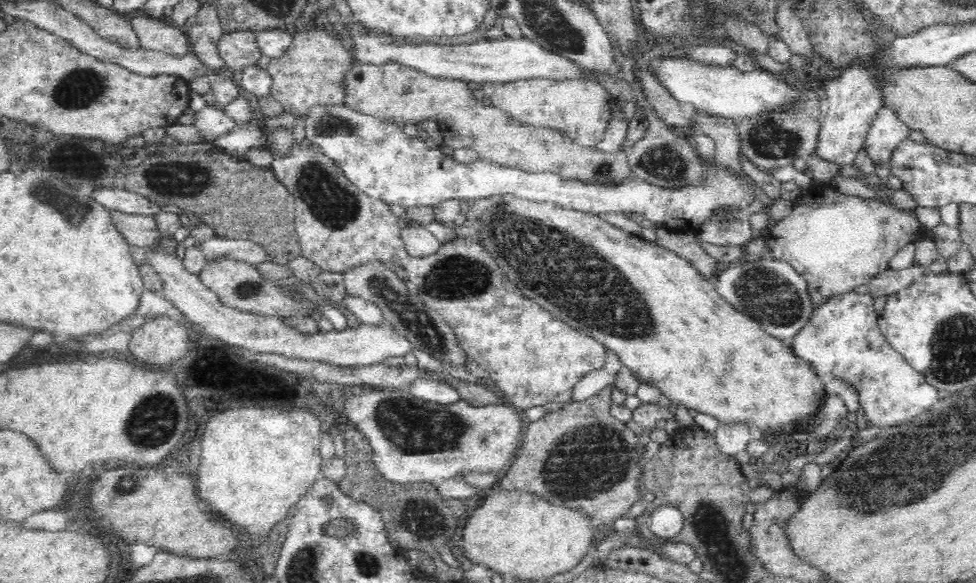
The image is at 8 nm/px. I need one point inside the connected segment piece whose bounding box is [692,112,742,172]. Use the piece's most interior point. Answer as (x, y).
(724, 131)

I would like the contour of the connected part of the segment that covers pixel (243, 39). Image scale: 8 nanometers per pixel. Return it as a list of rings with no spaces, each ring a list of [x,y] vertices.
[[[252,31],[225,32],[218,41],[217,49],[224,72],[237,75],[254,66],[262,55]]]

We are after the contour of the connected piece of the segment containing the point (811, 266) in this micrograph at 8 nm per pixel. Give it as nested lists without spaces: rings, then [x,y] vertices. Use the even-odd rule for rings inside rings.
[[[822,186],[818,189],[802,191],[789,199],[793,208],[791,214],[786,216],[784,220],[777,222],[772,228],[770,235],[765,239],[765,247],[772,254],[771,258],[773,260],[790,264],[790,266],[796,270],[796,273],[806,281],[806,289],[810,295],[811,305],[815,309],[818,308],[820,304],[828,302],[830,298],[834,298],[834,296],[852,292],[862,285],[870,285],[871,281],[877,275],[883,274],[890,269],[890,260],[900,248],[914,240],[918,240],[918,238],[922,239],[927,234],[927,231],[919,224],[914,212],[904,212],[904,210],[897,209],[892,205],[882,203],[877,198],[860,198],[854,195],[841,194],[835,187]]]

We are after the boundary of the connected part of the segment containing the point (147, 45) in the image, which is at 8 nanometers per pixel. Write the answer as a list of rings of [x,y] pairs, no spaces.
[[[148,16],[134,17],[130,23],[143,49],[166,52],[178,58],[189,54],[184,29]]]

